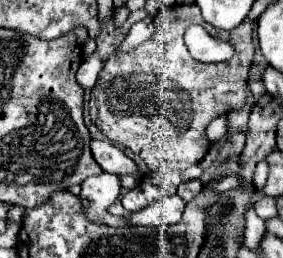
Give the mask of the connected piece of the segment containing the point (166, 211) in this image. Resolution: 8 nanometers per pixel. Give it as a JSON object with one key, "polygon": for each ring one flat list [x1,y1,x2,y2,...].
{"polygon":[[175,194,175,196,169,196,169,198,153,202,151,206,143,208,141,212,131,214,129,220,133,224,139,224,139,226,169,226,169,224,177,224,181,220,181,216,183,216,185,204,187,202,179,194]]}

